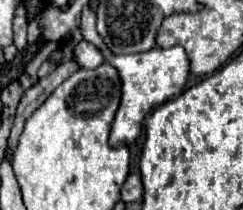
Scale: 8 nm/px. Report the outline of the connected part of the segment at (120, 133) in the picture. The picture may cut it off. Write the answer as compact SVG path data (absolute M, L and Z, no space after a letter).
M180 46L172 48L152 48L148 52L138 52L138 54L126 54L126 56L116 56L116 54L106 54L106 60L118 70L120 82L122 82L122 98L120 98L120 108L116 112L116 118L110 128L110 146L116 148L120 144L132 144L140 132L142 132L142 122L144 118L160 104L166 100L178 96L184 90L188 72L190 72L190 62Z

